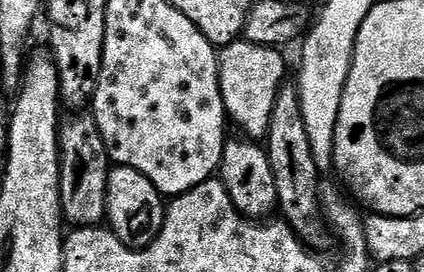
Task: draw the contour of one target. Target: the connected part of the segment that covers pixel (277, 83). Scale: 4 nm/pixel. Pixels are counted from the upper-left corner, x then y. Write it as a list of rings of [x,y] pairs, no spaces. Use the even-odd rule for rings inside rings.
[[[237,41],[219,52],[220,92],[224,113],[229,124],[237,127],[241,136],[260,141],[268,134],[270,113],[276,94],[285,82],[284,59],[275,47]]]

